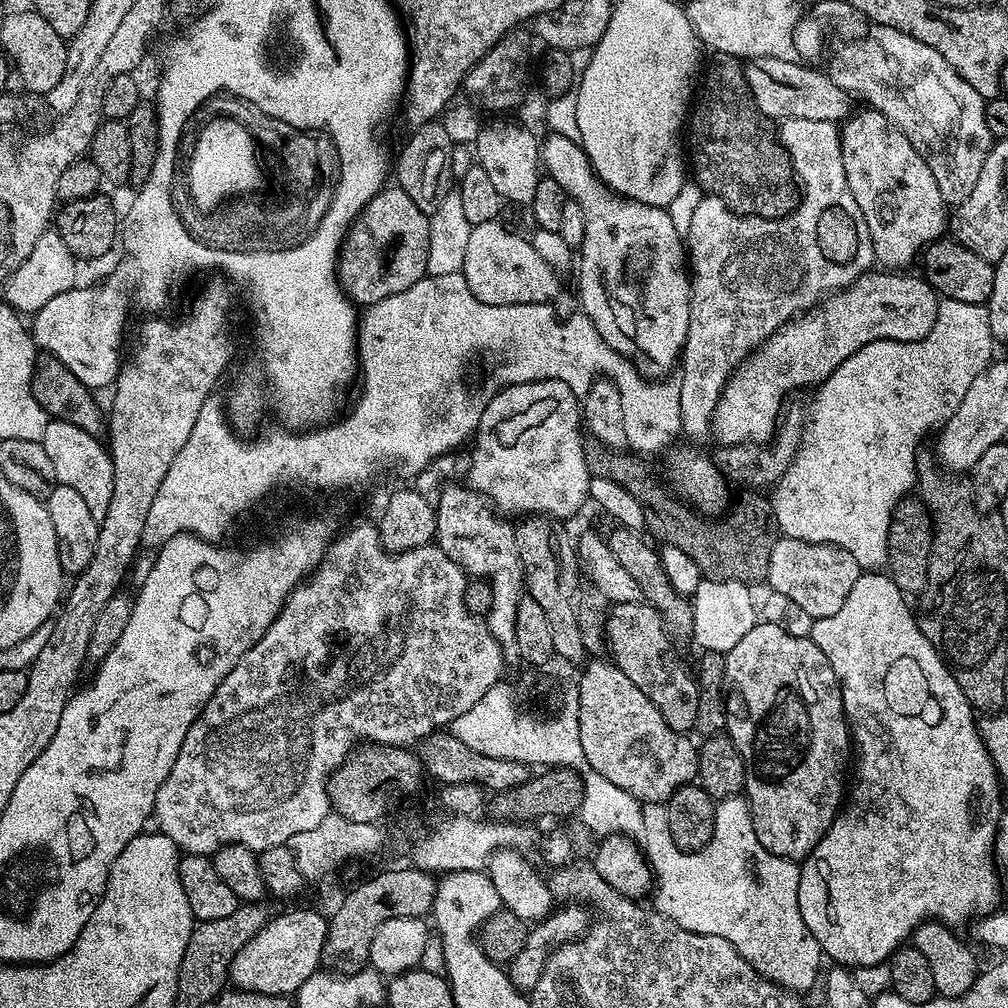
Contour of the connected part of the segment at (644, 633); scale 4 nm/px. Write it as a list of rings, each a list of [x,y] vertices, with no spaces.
[[[635,600],[612,604],[608,610],[608,647],[611,659],[658,706],[662,718],[676,732],[691,733],[696,728],[698,718],[698,694],[700,686],[697,677],[684,665],[682,657],[676,653],[673,637],[664,619],[656,608],[647,602]]]

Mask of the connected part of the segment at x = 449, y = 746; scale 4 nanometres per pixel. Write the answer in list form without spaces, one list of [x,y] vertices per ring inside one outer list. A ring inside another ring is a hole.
[[[437,730],[422,737],[414,746],[416,757],[423,765],[425,773],[432,779],[438,780],[441,785],[446,784],[478,784],[489,791],[500,793],[511,789],[520,783],[526,783],[533,778],[533,765],[522,761],[484,756],[472,750],[464,742],[458,741],[448,730]]]

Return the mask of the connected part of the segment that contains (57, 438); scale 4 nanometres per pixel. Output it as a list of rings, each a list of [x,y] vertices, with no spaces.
[[[55,418],[49,419],[42,443],[46,454],[50,454],[56,484],[65,484],[78,490],[96,521],[106,518],[106,509],[110,507],[110,494],[114,494],[114,470],[109,449],[86,430]]]

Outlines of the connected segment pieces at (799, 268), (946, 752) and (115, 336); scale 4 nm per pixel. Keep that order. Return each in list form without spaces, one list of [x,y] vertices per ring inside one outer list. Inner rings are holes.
[[[794,118],[783,121],[779,125],[778,135],[781,144],[788,152],[792,163],[793,173],[798,181],[799,196],[795,208],[786,216],[778,220],[767,220],[761,216],[740,216],[729,206],[725,200],[706,194],[702,202],[698,202],[698,210],[694,210],[694,219],[690,221],[690,230],[686,237],[686,252],[690,257],[690,279],[692,282],[692,301],[690,302],[690,326],[686,330],[686,342],[682,359],[678,364],[678,383],[681,390],[681,426],[683,435],[688,435],[692,442],[700,442],[704,435],[712,432],[712,415],[720,401],[722,390],[726,382],[731,378],[739,364],[761,344],[767,336],[772,336],[783,324],[799,316],[801,312],[815,308],[826,296],[833,292],[839,292],[842,288],[848,288],[864,272],[869,271],[877,263],[876,251],[870,238],[870,230],[866,226],[866,218],[862,210],[858,210],[858,202],[854,202],[854,194],[850,194],[850,186],[846,182],[846,166],[842,166],[842,146],[840,145],[840,128],[833,122],[814,122],[810,118]]]
[[[880,570],[865,571],[854,582],[846,602],[830,618],[812,620],[810,639],[826,654],[830,666],[840,683],[840,693],[844,703],[844,714],[848,718],[850,740],[854,745],[854,756],[860,761],[856,764],[856,772],[860,781],[851,785],[850,795],[832,819],[831,826],[826,834],[814,846],[809,856],[805,856],[800,864],[800,877],[798,878],[798,910],[802,910],[802,921],[806,928],[817,939],[825,957],[832,959],[840,966],[847,966],[853,970],[865,968],[874,964],[883,964],[891,957],[897,948],[901,947],[911,937],[919,924],[925,923],[929,918],[936,922],[943,922],[949,926],[957,926],[964,920],[964,916],[972,916],[975,912],[987,914],[1001,903],[1000,879],[997,861],[994,859],[994,849],[998,835],[998,825],[1002,815],[1000,809],[1000,786],[1002,780],[996,771],[996,763],[980,737],[978,716],[972,704],[962,694],[958,682],[954,678],[951,668],[944,663],[944,657],[922,634],[919,619],[908,609],[905,593],[891,576]]]
[[[104,284],[101,288],[80,288],[58,294],[46,302],[30,320],[30,333],[49,357],[66,366],[75,376],[83,377],[84,360],[92,364],[108,364],[112,352],[120,348],[120,335],[128,312],[124,309],[124,288],[120,284]]]

